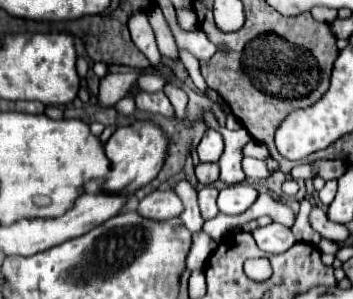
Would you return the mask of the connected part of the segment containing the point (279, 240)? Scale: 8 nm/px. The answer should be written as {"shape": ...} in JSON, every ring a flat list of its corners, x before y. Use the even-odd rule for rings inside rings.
{"shape":[[271,223,267,227,257,227,253,229,253,237,259,245,261,251,265,253,285,253,291,245,295,245,295,237,289,227,281,223]]}

